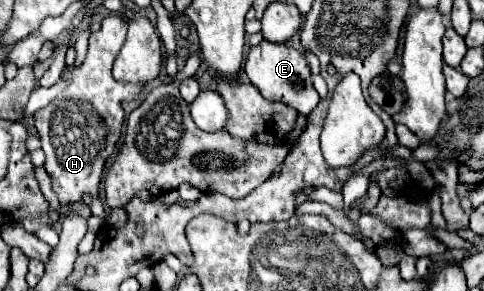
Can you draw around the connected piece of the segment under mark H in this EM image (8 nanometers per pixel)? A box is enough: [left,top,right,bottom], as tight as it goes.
[34,16,142,206]

